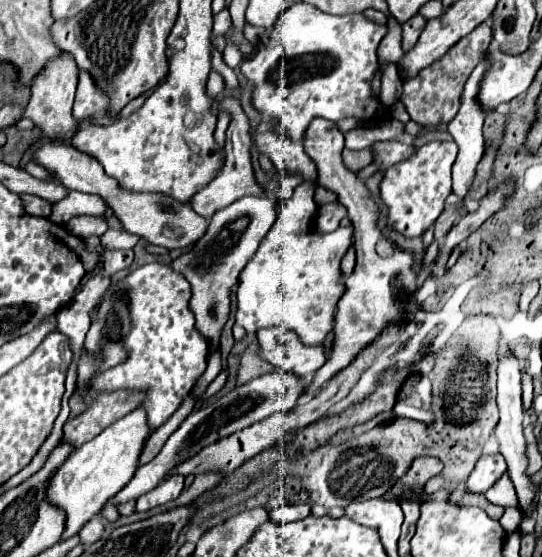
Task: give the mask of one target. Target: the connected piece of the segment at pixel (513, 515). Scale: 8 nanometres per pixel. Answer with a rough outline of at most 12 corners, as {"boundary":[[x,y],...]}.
{"boundary":[[506,507],[499,522],[507,534],[518,530],[520,511]]}

